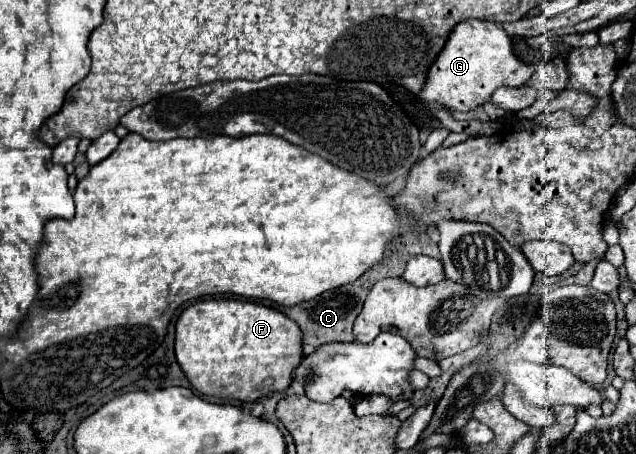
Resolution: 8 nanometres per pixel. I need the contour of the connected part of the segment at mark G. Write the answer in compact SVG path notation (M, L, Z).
M466 19L450 33L442 53L438 53L426 83L420 91L422 103L438 103L448 111L472 111L490 101L498 87L522 87L536 67L522 63L514 51L506 31L490 21Z

